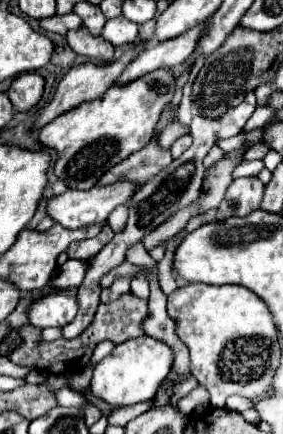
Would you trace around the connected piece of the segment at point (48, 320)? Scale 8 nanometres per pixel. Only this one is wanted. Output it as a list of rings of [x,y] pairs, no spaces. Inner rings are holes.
[[[70,293],[40,295],[28,307],[28,319],[34,327],[64,327],[76,315],[76,299]]]

